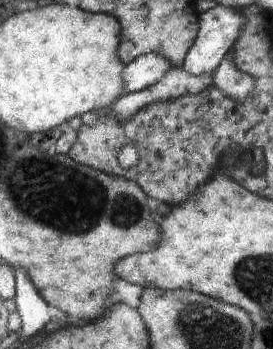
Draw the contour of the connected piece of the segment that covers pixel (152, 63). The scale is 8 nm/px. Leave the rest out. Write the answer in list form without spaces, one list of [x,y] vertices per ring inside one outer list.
[[[163,53],[140,56],[125,67],[128,93],[139,92],[158,85],[176,65]]]

